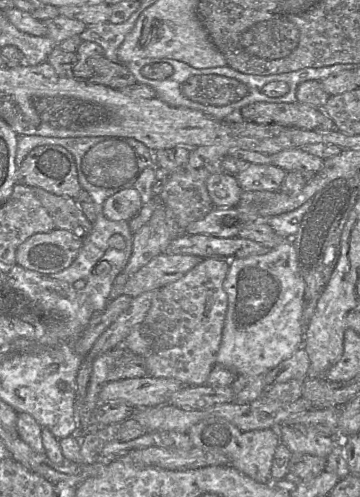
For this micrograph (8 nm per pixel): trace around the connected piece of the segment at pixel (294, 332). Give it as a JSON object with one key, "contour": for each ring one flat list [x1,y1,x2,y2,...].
{"contour":[[291,238,264,255,230,260,223,289,227,294,227,311,216,364,237,376,266,375,303,347,305,281]]}

